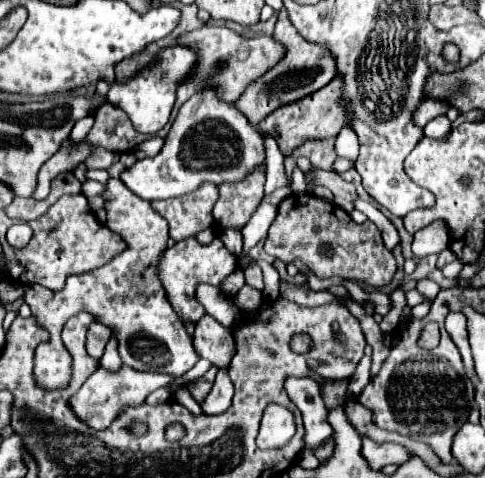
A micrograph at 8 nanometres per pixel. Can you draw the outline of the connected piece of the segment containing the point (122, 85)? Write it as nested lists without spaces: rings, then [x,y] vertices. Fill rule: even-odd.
[[[181,46],[179,50],[171,50],[171,54],[167,54],[167,58],[163,58],[163,62],[159,62],[159,66],[155,66],[155,70],[145,68],[137,76],[133,76],[129,82],[117,80],[115,86],[111,86],[111,90],[107,94],[107,102],[121,108],[131,118],[135,130],[139,130],[143,134],[155,134],[167,124],[169,114],[177,100],[177,88],[181,86],[179,83],[189,78],[189,74],[197,66],[197,60],[199,60],[199,56],[191,48]],[[173,82],[178,82],[178,84],[173,86]]]

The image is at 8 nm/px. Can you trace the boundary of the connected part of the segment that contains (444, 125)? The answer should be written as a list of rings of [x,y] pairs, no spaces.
[[[437,116],[431,122],[427,122],[427,126],[423,128],[423,134],[427,138],[443,138],[449,130],[451,130],[451,122],[447,120],[447,116]]]

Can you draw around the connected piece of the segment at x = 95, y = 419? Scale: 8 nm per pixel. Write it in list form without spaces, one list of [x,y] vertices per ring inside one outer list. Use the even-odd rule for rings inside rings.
[[[123,366],[119,372],[109,372],[105,368],[97,368],[87,382],[69,398],[69,408],[71,412],[89,428],[93,430],[107,430],[113,420],[123,414],[125,406],[139,406],[143,400],[157,388],[161,386],[173,386],[177,378],[169,374],[143,374],[137,370],[131,370],[129,366]]]

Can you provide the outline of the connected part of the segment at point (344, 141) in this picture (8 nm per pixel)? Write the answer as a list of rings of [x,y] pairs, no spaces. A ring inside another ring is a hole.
[[[343,128],[337,134],[337,156],[355,160],[357,154],[359,154],[359,142],[357,142],[355,130],[353,128]]]

